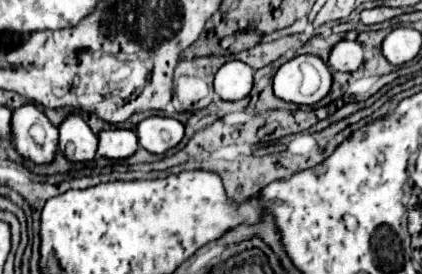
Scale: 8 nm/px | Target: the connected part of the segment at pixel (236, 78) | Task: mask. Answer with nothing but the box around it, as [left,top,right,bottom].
[215,60,253,100]

